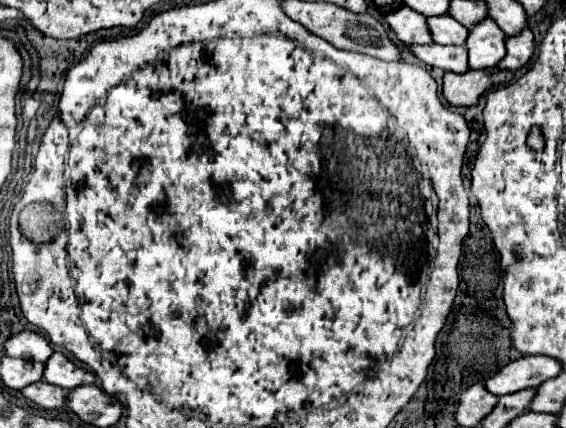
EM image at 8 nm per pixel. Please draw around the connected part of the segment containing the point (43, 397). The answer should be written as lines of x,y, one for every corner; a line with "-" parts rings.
43,380
37,382
37,384
31,384
27,388
21,390
23,396
27,396
29,400
33,400
37,406
41,408
65,408
67,406
67,390
59,388
59,386
51,386
51,384
45,384

